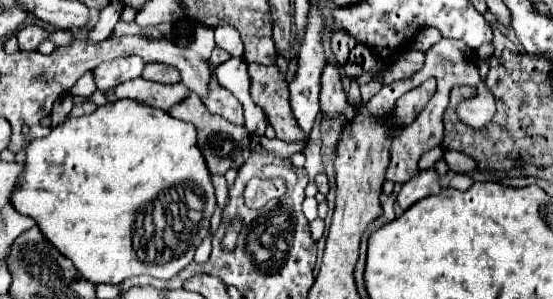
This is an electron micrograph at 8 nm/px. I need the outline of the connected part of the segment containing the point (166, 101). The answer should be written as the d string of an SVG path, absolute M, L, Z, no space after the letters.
M134 78L134 80L118 84L116 88L106 90L106 98L110 102L130 98L140 104L166 110L166 108L178 104L178 100L182 100L186 96L186 92L188 92L188 88L182 86L180 82L168 86L168 84L154 84L154 82L148 82L142 78Z

